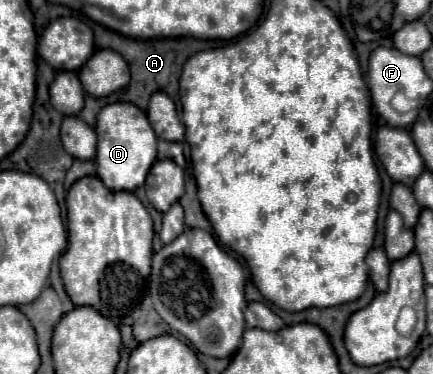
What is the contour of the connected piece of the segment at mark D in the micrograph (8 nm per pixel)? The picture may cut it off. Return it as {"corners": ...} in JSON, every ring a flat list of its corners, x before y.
{"corners":[[134,103,106,105,96,119,98,153,96,169,102,183,112,191,134,191,144,185,144,179,156,161,156,133,152,131,148,117]]}

